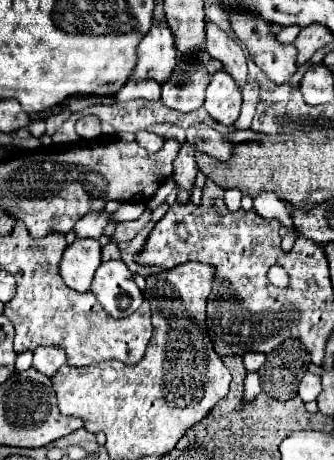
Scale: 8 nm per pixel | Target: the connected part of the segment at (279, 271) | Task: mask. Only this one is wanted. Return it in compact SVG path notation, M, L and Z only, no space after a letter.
M280 265L270 267L267 276L269 281L276 287L285 288L289 284L289 276Z

